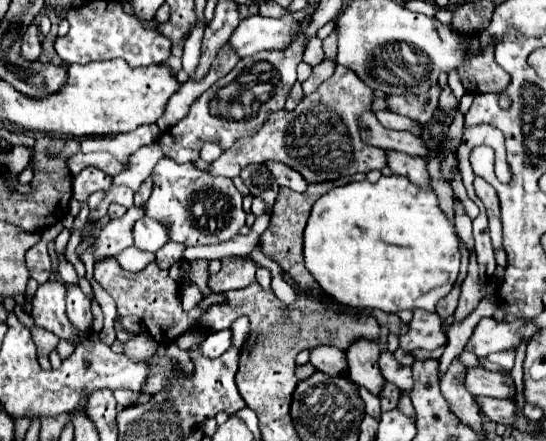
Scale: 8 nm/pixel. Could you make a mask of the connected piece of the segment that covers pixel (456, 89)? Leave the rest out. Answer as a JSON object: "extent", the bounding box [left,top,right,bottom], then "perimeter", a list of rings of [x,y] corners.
{"extent":[448,71,466,100],"perimeter":[[[451,71],[448,74],[448,84],[457,100],[460,100],[466,93],[466,90],[459,79],[457,71]]]}

